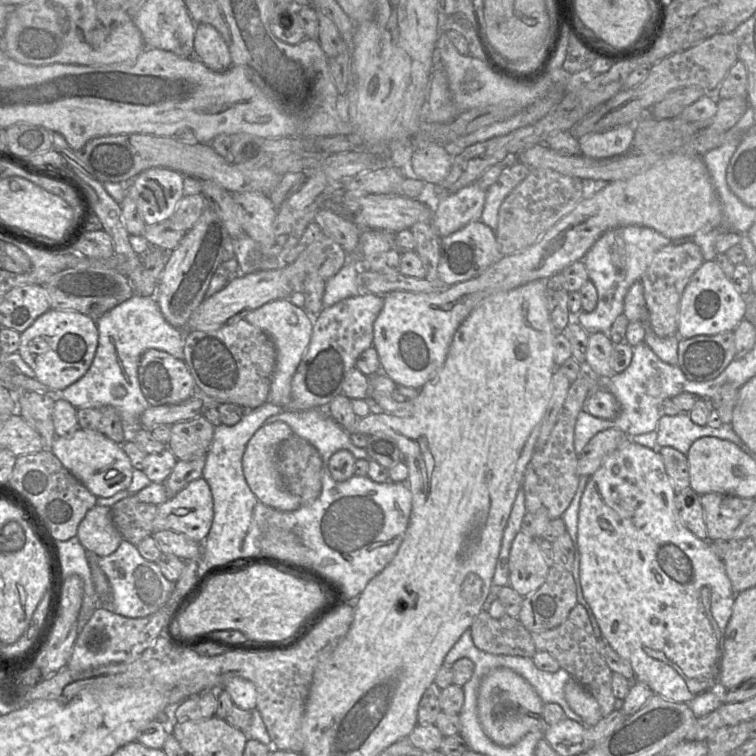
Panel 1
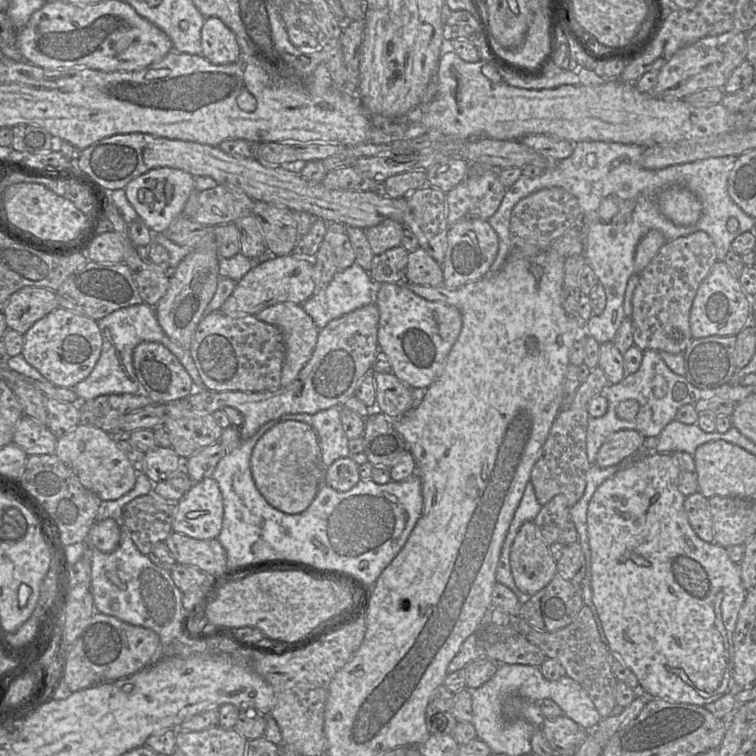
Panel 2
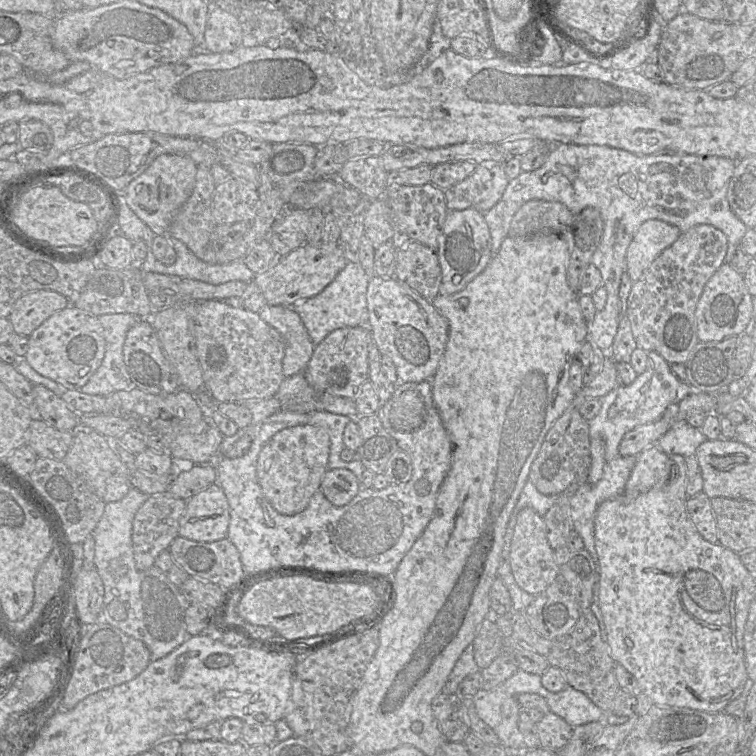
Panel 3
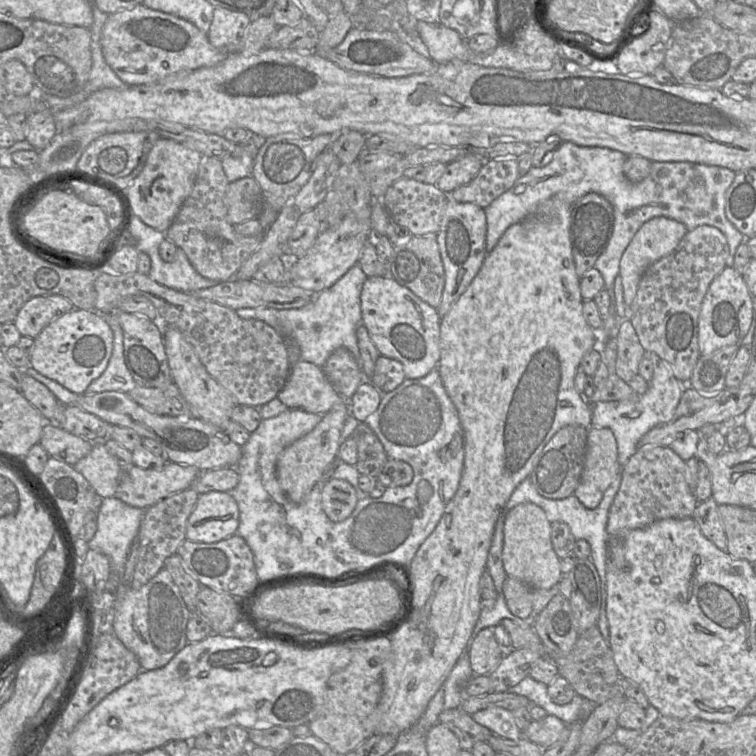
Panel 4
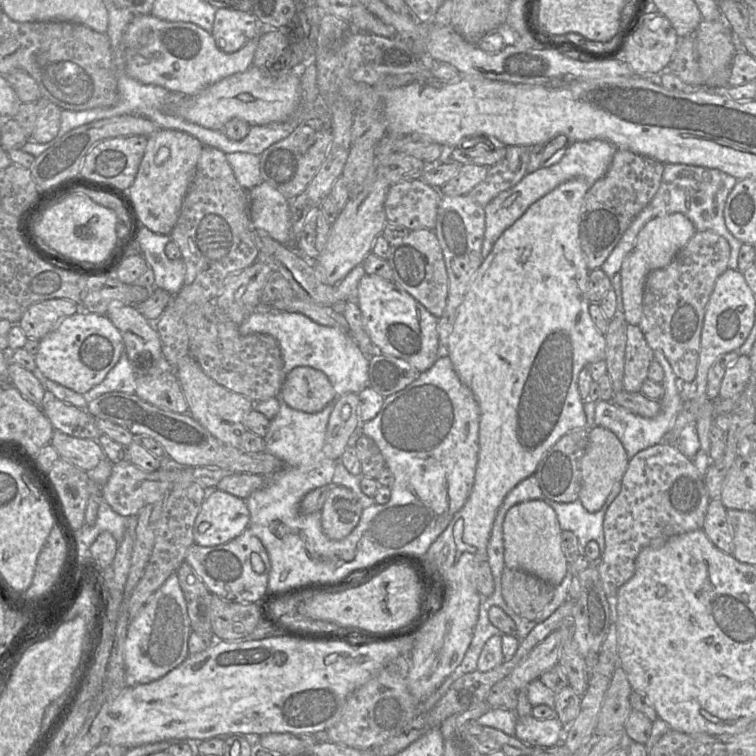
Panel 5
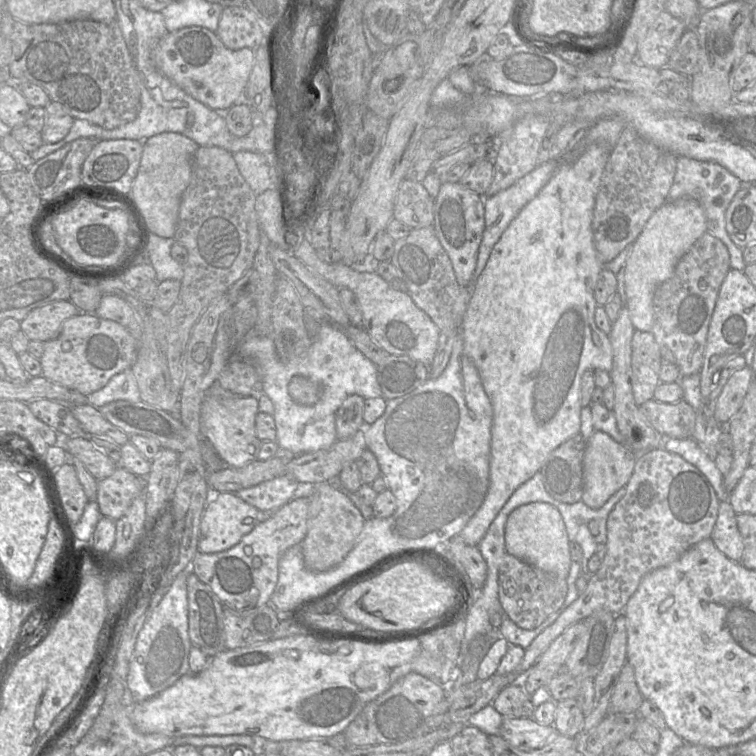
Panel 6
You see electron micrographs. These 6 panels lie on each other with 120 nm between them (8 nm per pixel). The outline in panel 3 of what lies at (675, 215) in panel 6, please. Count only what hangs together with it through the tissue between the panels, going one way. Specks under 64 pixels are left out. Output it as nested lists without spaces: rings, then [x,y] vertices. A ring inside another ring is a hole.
[[[647,220],[640,225],[626,253],[626,273],[634,283],[652,262],[680,236],[676,226],[661,220]]]

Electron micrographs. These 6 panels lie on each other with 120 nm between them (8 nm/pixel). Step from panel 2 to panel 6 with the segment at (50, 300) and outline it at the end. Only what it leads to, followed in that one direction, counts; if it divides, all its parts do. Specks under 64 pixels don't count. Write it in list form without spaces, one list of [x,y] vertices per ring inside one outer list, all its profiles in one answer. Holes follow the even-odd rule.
[[[70,300],[52,301],[31,310],[20,321],[21,331],[30,341],[46,342],[57,338],[64,321],[78,313]]]

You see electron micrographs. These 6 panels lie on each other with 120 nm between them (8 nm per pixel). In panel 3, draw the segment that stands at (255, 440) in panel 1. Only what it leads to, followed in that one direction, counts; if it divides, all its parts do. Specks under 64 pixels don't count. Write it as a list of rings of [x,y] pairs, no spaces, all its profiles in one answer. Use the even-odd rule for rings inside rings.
[[[317,425],[289,426],[266,442],[258,455],[256,473],[265,498],[278,513],[292,516],[307,508],[328,469],[329,451],[329,434]]]

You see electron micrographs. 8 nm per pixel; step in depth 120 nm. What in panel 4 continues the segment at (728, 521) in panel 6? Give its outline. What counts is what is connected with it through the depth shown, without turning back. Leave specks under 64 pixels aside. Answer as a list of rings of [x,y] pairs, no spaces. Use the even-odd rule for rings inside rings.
[[[712,497],[698,503],[692,518],[708,540],[721,551],[726,551],[727,537],[718,512],[718,504]]]

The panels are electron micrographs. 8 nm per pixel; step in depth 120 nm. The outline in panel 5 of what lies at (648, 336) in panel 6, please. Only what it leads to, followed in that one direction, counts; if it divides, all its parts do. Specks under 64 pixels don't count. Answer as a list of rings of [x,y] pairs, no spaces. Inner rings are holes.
[[[628,325],[626,335],[623,388],[629,393],[638,393],[648,379],[654,351],[648,346],[638,326]]]

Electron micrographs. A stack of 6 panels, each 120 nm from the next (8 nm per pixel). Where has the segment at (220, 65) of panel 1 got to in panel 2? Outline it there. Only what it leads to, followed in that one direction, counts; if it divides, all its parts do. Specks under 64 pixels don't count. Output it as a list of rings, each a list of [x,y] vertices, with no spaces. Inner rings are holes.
[[[207,17],[201,30],[202,55],[213,64],[235,62],[240,48],[235,33],[218,17]]]

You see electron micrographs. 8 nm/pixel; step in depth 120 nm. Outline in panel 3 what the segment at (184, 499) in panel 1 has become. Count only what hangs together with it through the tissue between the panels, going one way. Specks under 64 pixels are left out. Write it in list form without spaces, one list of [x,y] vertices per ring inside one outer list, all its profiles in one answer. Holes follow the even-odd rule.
[[[214,483],[187,500],[179,522],[179,536],[197,542],[215,542],[227,538],[230,522],[228,500]]]

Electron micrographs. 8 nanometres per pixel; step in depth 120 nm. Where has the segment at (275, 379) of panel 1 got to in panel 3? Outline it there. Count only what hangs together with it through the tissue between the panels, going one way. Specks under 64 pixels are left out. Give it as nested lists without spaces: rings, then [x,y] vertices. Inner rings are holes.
[[[265,305],[258,313],[260,318],[274,327],[283,338],[284,376],[303,372],[311,359],[314,345],[299,314],[285,305]]]

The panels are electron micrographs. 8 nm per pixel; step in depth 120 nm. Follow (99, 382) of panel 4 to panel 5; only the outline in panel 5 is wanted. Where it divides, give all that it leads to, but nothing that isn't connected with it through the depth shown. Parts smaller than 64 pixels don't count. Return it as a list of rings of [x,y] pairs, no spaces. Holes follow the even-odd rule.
[[[124,351],[104,380],[83,394],[83,396],[88,403],[107,392],[118,391],[134,394],[136,390],[135,378],[132,366]]]

